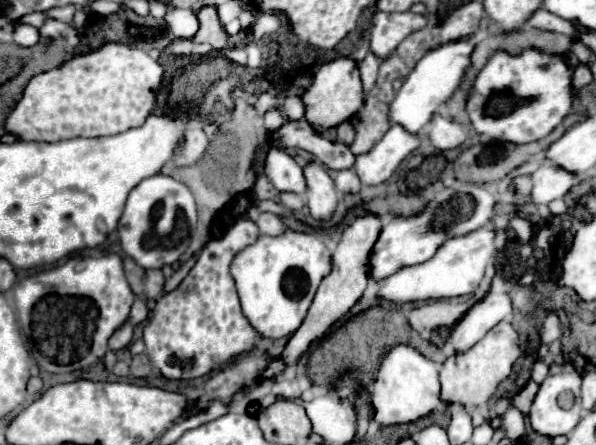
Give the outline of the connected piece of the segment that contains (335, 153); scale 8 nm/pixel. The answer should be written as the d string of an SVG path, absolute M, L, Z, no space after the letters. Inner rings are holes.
M306 119L288 121L284 127L272 133L274 145L298 147L312 153L328 169L350 169L354 167L354 155L342 141L330 141L318 133Z

